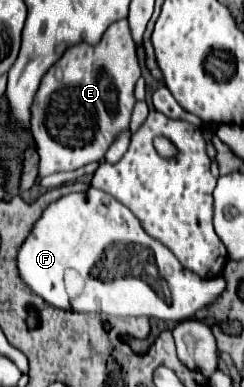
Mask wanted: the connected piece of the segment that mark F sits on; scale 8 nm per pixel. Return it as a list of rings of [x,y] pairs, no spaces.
[[[95,187],[69,193],[53,201],[41,213],[41,217],[33,223],[31,233],[19,247],[17,269],[25,285],[57,309],[71,309],[75,313],[107,313],[115,317],[145,315],[163,321],[185,321],[214,302],[226,287],[223,277],[201,279],[193,271],[185,271],[169,249],[143,231],[135,215],[125,205]]]

